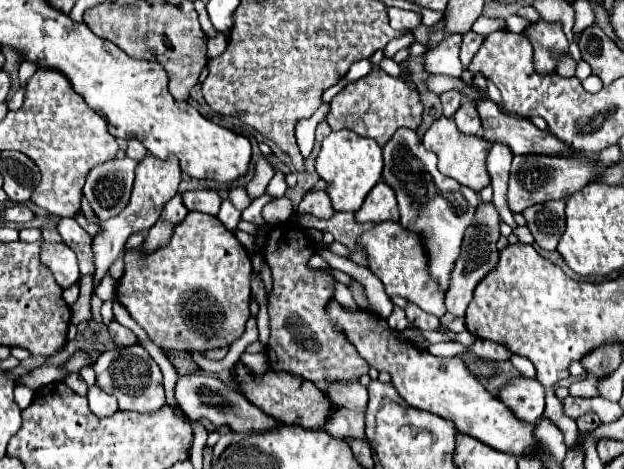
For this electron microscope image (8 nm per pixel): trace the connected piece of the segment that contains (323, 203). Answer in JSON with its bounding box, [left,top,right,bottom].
[294,190,334,222]

